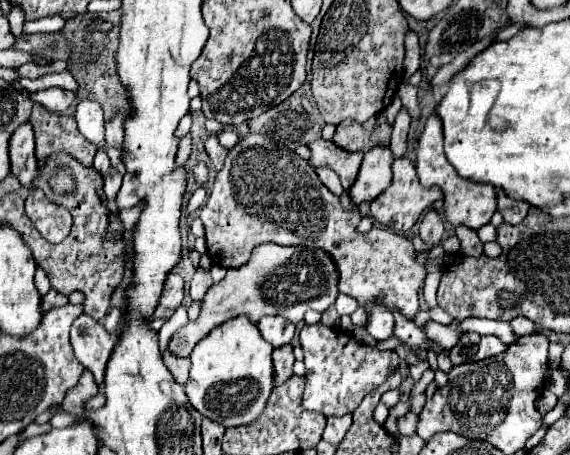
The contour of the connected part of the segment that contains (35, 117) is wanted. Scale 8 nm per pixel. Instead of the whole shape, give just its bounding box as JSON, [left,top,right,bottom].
[30,104,96,166]

